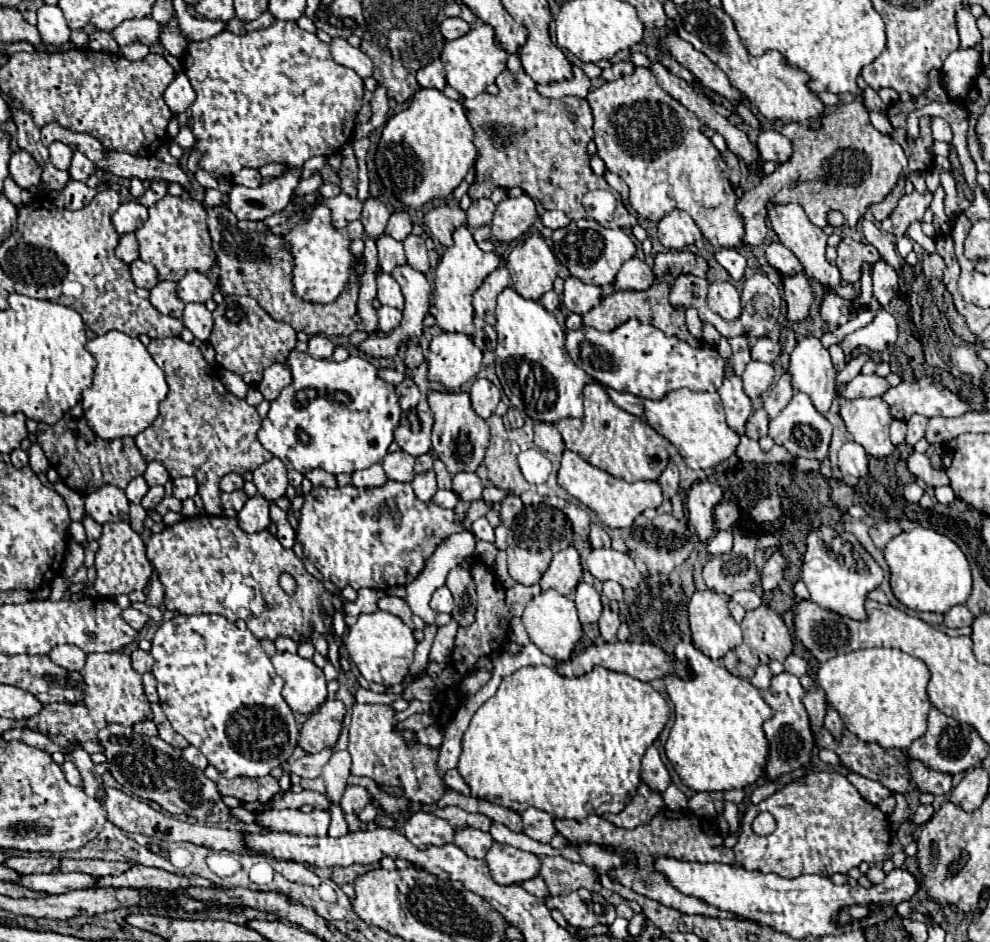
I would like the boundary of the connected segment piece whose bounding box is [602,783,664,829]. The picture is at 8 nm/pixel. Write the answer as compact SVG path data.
M640 785L636 797L624 807L624 811L620 811L618 815L612 813L604 813L602 817L610 823L614 823L616 827L624 827L624 829L634 829L638 825L648 823L658 811L664 809L664 801L660 793L650 791L648 785Z

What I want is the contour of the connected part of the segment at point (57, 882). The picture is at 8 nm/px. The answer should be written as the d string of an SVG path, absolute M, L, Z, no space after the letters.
M48 873L48 875L22 875L20 885L34 889L34 891L44 891L44 893L68 893L74 889L92 889L96 885L98 877L86 875L86 873Z

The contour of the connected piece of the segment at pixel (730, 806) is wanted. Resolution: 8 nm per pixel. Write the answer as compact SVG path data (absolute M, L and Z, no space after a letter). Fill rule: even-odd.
M724 801L724 805L726 805L726 809L724 809L724 821L728 823L728 829L730 829L730 833L738 833L738 825L740 825L740 817L738 817L738 807L734 805L734 803L730 803L730 801Z

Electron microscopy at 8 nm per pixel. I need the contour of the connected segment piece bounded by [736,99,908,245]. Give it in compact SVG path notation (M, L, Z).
M860 99L846 103L836 111L828 111L822 119L820 131L788 123L782 127L782 135L794 145L792 159L778 165L774 173L762 177L752 191L744 193L736 207L746 221L744 243L750 245L764 243L768 205L796 203L816 227L826 227L828 213L838 211L844 215L842 227L854 227L872 203L880 203L892 191L900 173L908 165L902 147L890 135L882 135L872 127L868 111Z

